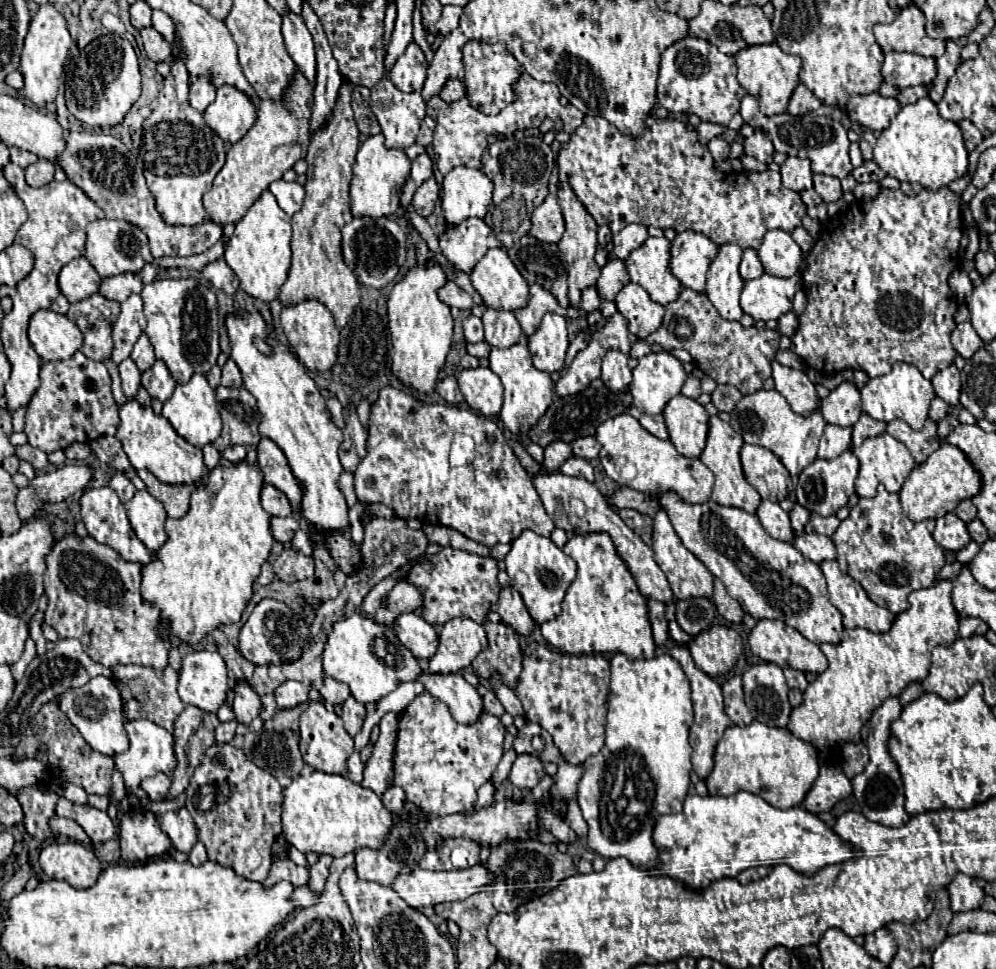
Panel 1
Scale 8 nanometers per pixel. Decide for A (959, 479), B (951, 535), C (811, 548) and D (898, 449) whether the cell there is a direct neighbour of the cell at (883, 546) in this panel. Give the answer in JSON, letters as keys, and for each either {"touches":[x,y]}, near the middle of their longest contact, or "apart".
{"A":{"touches":[907,515]},"B":{"touches":[934,538]},"C":{"touches":[834,547]},"D":{"touches":[876,491]}}

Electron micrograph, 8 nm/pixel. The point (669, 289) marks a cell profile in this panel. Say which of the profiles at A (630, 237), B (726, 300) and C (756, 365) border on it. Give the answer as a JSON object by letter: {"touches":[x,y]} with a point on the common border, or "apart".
{"A":{"touches":[637,247]},"B":"apart","C":{"touches":[675,299]}}

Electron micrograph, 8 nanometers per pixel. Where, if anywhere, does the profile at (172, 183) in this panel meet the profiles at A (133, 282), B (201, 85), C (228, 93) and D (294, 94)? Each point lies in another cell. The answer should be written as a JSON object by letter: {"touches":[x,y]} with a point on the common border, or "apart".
{"A":"apart","B":{"touches":[189,103]},"C":{"touches":[212,130]},"D":{"touches":[211,184]}}

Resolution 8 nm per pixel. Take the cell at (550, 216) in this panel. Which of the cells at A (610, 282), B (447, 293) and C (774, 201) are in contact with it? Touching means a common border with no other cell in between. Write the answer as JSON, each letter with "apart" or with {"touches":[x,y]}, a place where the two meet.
{"A":"apart","B":"apart","C":{"touches":[558,170]}}

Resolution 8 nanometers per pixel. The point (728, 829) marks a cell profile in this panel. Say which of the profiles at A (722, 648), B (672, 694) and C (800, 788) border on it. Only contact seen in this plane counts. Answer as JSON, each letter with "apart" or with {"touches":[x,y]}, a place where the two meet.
{"A":"apart","B":{"touches":[654,828]},"C":{"touches":[756,795]}}

